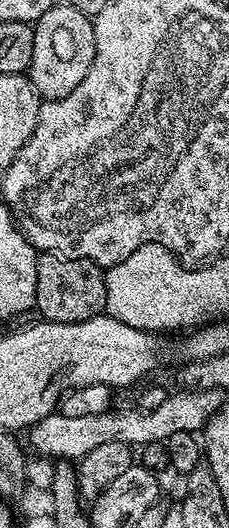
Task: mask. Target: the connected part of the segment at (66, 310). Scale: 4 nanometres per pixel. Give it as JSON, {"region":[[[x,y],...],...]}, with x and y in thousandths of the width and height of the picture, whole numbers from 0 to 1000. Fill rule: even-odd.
{"region":[[[192,475],[162,481],[162,574],[157,591],[179,591],[175,598],[201,608],[236,608],[240,612],[345,612],[376,608],[402,600],[437,600],[463,591],[459,568],[467,566],[467,544],[459,542],[459,517],[437,502],[380,491],[345,491],[341,487],[275,487],[240,479],[201,479]]]}

